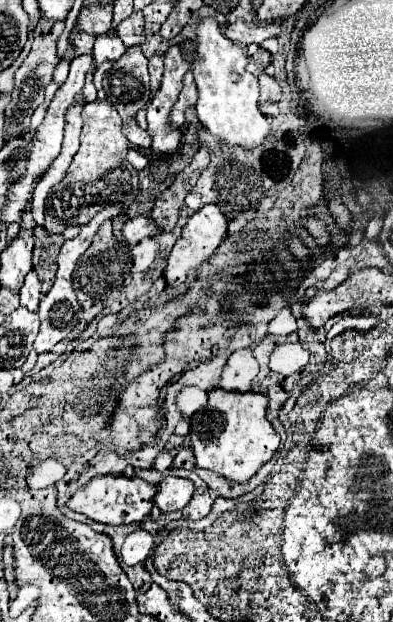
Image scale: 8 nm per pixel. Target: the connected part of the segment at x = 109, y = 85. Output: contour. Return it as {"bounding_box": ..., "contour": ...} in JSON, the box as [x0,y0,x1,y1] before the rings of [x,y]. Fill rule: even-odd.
{"bounding_box":[103,45,151,149],"contour":[[[133,45],[125,51],[125,55],[113,63],[113,67],[105,73],[103,77],[103,89],[107,93],[107,99],[109,103],[113,103],[113,107],[117,107],[121,119],[123,119],[123,135],[129,139],[129,143],[133,147],[139,147],[139,149],[149,149],[151,145],[151,137],[147,131],[139,129],[139,125],[135,123],[135,113],[139,109],[143,109],[149,99],[151,99],[151,89],[149,89],[149,71],[147,71],[147,57],[143,55],[143,51]]]}

